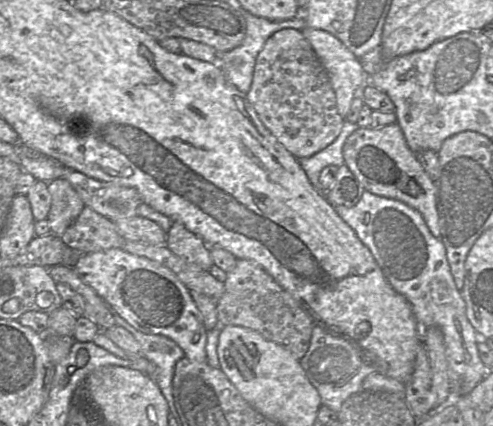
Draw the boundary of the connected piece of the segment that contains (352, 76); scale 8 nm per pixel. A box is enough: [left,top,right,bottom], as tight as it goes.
[302,27,368,117]

